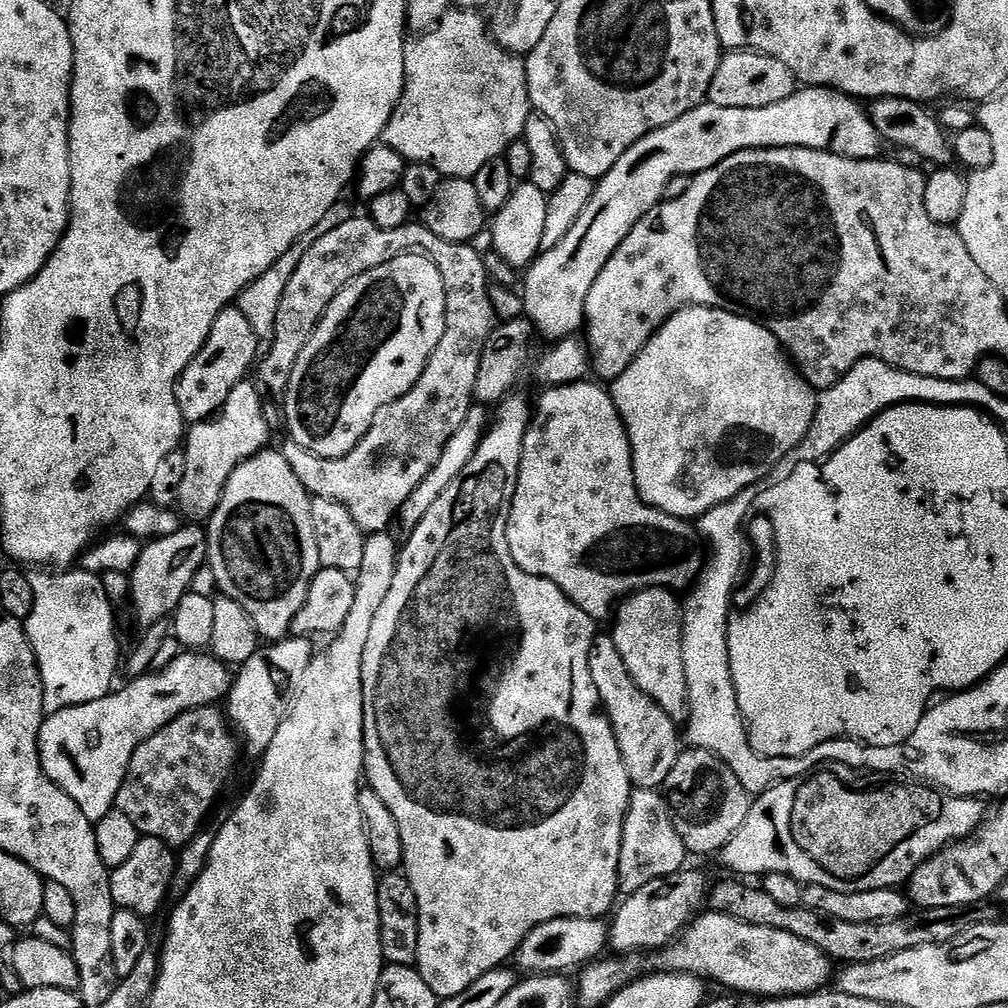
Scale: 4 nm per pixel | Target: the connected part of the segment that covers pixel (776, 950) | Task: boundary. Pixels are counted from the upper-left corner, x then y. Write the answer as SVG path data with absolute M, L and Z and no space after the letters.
M711 910L697 915L667 948L657 951L653 956L656 956L652 960L653 969L686 972L689 976L699 976L709 981L717 980L718 983L725 984L728 987L725 989L733 993L749 992L752 996L760 996L759 998L806 996L821 991L827 985L824 984L827 980L829 983L834 972L833 961L810 942L794 934L786 934L784 930L774 930L770 926L754 926L738 918L730 918L726 914Z

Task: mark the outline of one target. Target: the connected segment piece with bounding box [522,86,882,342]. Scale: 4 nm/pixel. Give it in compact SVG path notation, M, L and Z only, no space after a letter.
M804 86L793 92L790 98L774 102L774 106L765 108L726 110L722 106L705 102L687 112L682 118L670 122L670 126L662 126L646 134L641 140L630 145L626 154L622 154L622 158L614 162L614 166L603 178L595 181L593 196L578 214L566 236L552 249L541 251L527 269L528 277L524 280L524 292L522 291L523 315L527 323L537 333L540 331L548 342L579 333L576 332L579 328L581 331L584 324L584 303L590 294L590 286L594 286L598 274L602 274L602 266L610 262L614 250L622 246L630 230L634 230L634 226L642 222L645 214L665 199L664 191L672 176L691 178L697 172L710 170L718 166L718 162L747 148L813 148L823 152L830 150L834 154L849 156L855 160L877 159L881 155L881 138L868 121L867 111L859 106L861 107L853 97L845 96L843 92L831 88Z

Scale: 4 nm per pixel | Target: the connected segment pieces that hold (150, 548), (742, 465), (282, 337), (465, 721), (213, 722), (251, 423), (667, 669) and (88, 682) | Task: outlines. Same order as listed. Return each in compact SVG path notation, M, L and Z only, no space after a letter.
M180 526L176 532L149 539L130 573L130 601L140 626L159 624L171 617L178 602L193 587L196 571L208 558L208 533L200 526Z
M689 306L675 312L660 329L652 336L652 341L634 358L634 362L627 370L611 381L610 395L616 404L618 414L624 419L624 428L628 431L628 441L632 447L632 465L636 489L640 497L651 508L662 510L671 516L681 518L699 518L709 512L714 506L726 500L733 500L739 492L759 485L760 479L767 477L786 454L790 454L806 438L810 426L816 417L818 403L817 389L810 387L804 377L796 370L789 355L766 330L758 320L753 320L743 314L725 312L723 308L697 308Z
M353 218L342 222L342 226L331 228L298 262L298 270L294 270L294 278L286 286L286 294L282 294L282 303L278 305L278 321L300 320L300 325L284 324L279 325L278 331L267 345L268 353L263 353L258 364L260 376L264 379L263 387L276 394L283 394L288 388L288 379L294 370L298 345L308 339L308 335L316 329L316 324L320 321L328 304L342 288L354 278L358 278L364 273L366 266L381 263L382 258L391 258L397 254L427 254L438 266L442 274L442 282L446 290L446 326L442 334L442 340L430 354L418 382L402 398L382 406L378 414L374 414L374 422L370 430L342 458L322 458L315 456L313 452L307 452L302 446L288 442L283 445L282 451L286 462L290 462L290 470L298 474L298 482L302 482L304 489L308 491L309 497L321 496L330 498L346 510L350 510L354 522L358 522L360 529L365 534L375 534L385 529L384 524L388 523L399 513L400 508L411 496L411 492L419 486L419 483L426 478L426 474L438 462L446 442L466 422L466 414L472 407L474 401L474 378L478 378L478 362L482 356L482 350L486 344L486 338L490 338L494 325L498 317L492 309L491 296L489 294L490 280L488 280L488 268L484 265L484 260L480 257L480 252L471 243L455 244L446 242L446 238L438 238L438 234L431 232L423 222L409 222L397 228L380 228L371 218Z
M509 394L499 404L495 405L494 419L491 421L488 431L484 433L480 440L479 446L474 450L470 462L466 462L466 466L460 471L458 478L454 478L454 482L450 482L450 486L446 486L446 490L442 490L442 494L430 506L426 516L418 522L415 528L411 529L409 536L412 537L405 544L402 544L402 547L399 549L396 573L392 579L392 585L382 602L382 606L378 606L378 614L374 614L374 622L370 626L370 638L366 638L366 646L362 654L364 776L366 777L367 787L375 790L378 798L382 798L382 802L386 802L386 807L390 809L390 814L394 814L394 822L398 822L398 834L402 834L402 854L404 855L402 871L407 876L410 886L414 890L414 898L418 904L418 952L414 967L417 974L422 978L422 982L426 982L426 986L430 986L430 990L434 990L434 994L440 1000L449 1000L451 996L462 994L462 990L466 990L466 986L478 982L478 978L482 978L482 974L486 974L490 970L501 967L505 962L511 961L516 949L520 947L520 943L526 938L526 934L530 934L530 930L534 930L542 922L550 922L554 918L566 918L567 916L598 916L604 918L613 911L614 905L618 900L618 885L620 883L618 862L620 861L620 850L622 848L624 815L628 813L628 803L634 791L633 782L628 777L628 771L622 762L622 754L618 750L618 742L616 741L612 724L604 714L600 695L590 678L588 655L590 654L590 646L592 645L594 635L594 629L592 629L594 621L592 617L584 613L578 606L574 606L568 600L568 596L565 595L563 590L558 586L554 586L554 582L550 582L546 578L538 578L534 574L526 574L526 570L519 568L510 554L510 546L506 538L508 506L514 498L514 490L518 482L518 470L520 469L520 456L524 452L524 436L528 432L528 426L532 422L534 411L531 403L528 405L522 397L516 395Z
M219 707L191 708L178 718L171 720L162 730L158 730L146 742L134 750L122 790L116 795L115 811L126 814L130 822L140 831L141 837L153 836L173 850L179 850L201 831L208 811L216 804L220 791L228 784L228 779L236 772L236 763L242 757L242 744L230 727L225 713Z
M245 378L226 398L223 408L211 420L201 420L187 429L182 451L186 458L186 474L182 474L182 486L178 486L178 512L185 521L207 522L224 493L230 474L242 462L265 451L268 440L268 416L264 413L261 389Z
M643 588L633 592L615 609L616 625L610 629L610 635L638 690L649 696L670 719L680 722L688 715L688 687L682 662L682 604L679 599L676 601L676 596L671 588Z
M32 570L28 581L34 590L34 610L26 621L28 641L40 671L45 713L98 702L113 691L122 652L116 641L114 602L106 594L103 575L76 570Z

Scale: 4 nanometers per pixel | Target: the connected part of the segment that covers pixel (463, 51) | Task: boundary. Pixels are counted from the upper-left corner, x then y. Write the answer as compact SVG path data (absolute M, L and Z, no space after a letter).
M450 10L434 28L413 35L405 43L404 93L386 126L382 144L393 148L397 157L404 159L405 156L405 161L434 166L441 177L472 180L486 162L501 159L504 151L523 137L524 127L533 112L528 100L525 61L492 39L481 13Z

